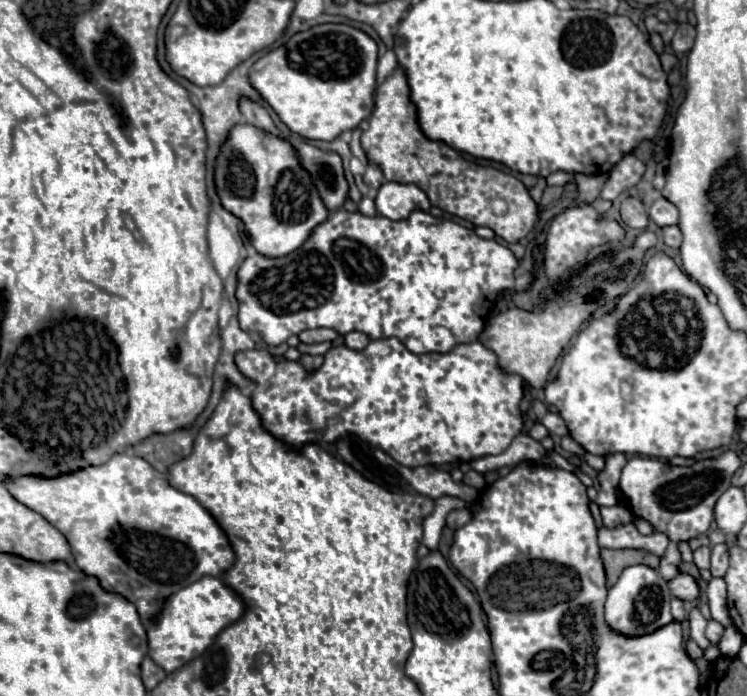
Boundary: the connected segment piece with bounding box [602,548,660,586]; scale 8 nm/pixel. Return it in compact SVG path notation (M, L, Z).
M606 548L602 550L602 560L606 568L608 586L614 586L622 570L632 564L646 564L650 568L658 568L658 562L660 562L656 554L650 554L646 550L606 550Z

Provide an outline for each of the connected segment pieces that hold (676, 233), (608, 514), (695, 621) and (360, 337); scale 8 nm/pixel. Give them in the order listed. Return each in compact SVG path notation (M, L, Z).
M666 226L666 228L664 228L664 242L666 242L666 246L670 246L670 248L680 248L680 242L682 242L680 228L678 228L678 226Z
M600 506L600 514L602 514L602 520L604 520L604 526L608 526L608 528L614 528L614 526L632 522L630 510L626 510L622 506L612 506L612 508Z
M698 608L690 610L688 620L690 620L690 636L692 636L692 638L698 642L698 646L700 646L702 650L708 650L708 648L712 646L712 642L710 642L710 640L704 636L708 620L706 620L706 618L700 614L700 610L698 610Z
M350 332L344 336L344 344L352 350L364 350L368 346L368 342L370 342L370 338L362 332Z

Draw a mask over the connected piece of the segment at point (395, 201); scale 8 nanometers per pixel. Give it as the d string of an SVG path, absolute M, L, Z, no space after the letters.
M386 182L378 190L376 208L390 220L402 220L412 210L430 210L430 202L416 184Z

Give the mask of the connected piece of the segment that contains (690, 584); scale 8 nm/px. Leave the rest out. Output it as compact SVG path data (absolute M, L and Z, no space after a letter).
M680 574L676 580L668 582L668 586L670 586L670 592L682 600L692 600L698 596L698 586L694 578L688 574Z

